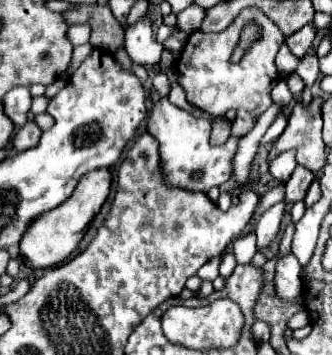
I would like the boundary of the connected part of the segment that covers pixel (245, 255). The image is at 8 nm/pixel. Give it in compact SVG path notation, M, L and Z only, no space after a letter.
M251 233L246 238L239 239L233 243L232 253L237 264L248 264L257 252L256 235Z

